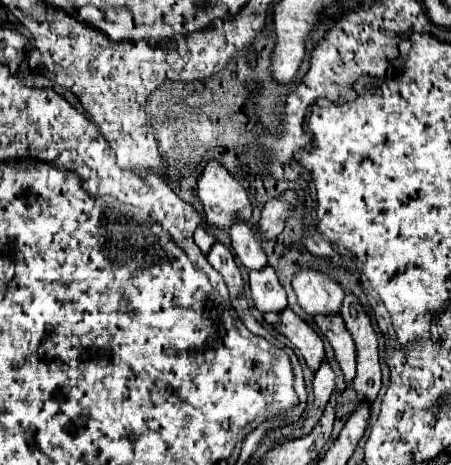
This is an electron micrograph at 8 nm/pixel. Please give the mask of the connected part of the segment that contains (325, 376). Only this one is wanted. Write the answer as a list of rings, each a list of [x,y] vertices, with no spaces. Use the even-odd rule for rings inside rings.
[[[323,359],[321,367],[315,371],[315,379],[313,379],[313,393],[315,393],[315,401],[313,401],[313,409],[305,421],[305,433],[309,433],[315,423],[321,419],[325,403],[331,397],[331,391],[335,389],[335,373],[331,369],[331,365],[327,363],[327,359]]]

